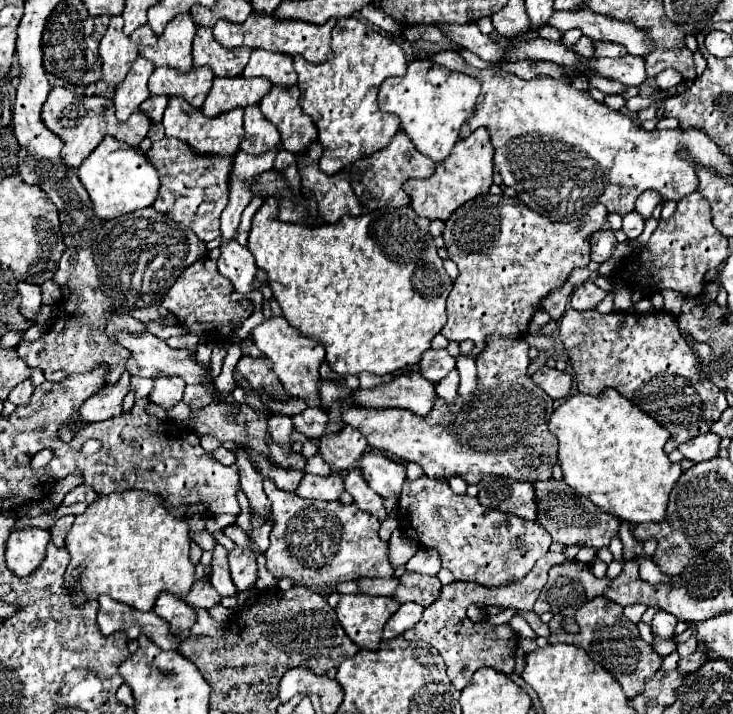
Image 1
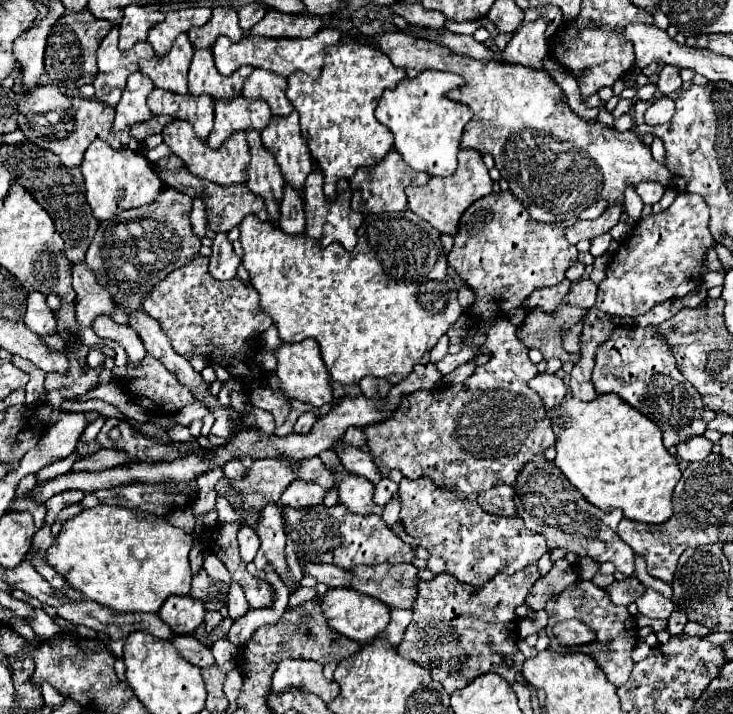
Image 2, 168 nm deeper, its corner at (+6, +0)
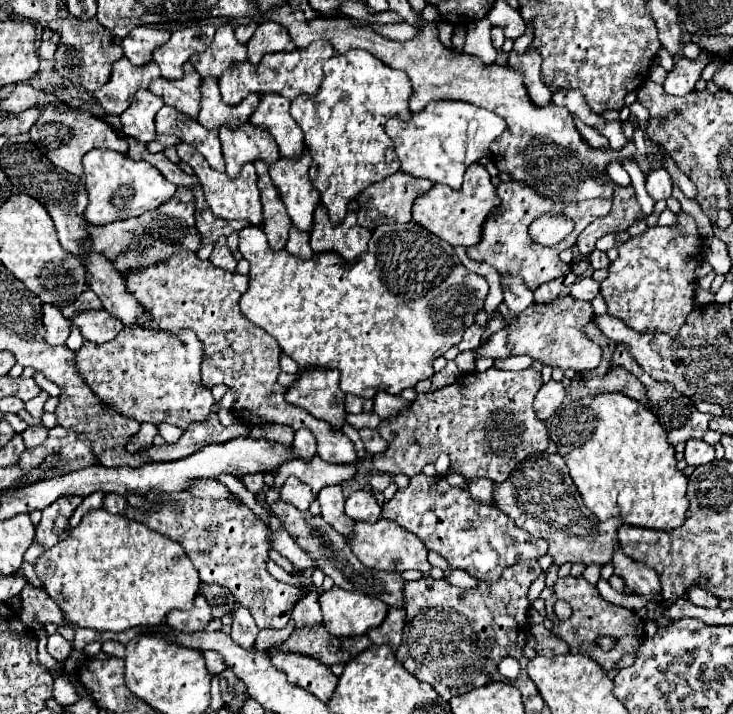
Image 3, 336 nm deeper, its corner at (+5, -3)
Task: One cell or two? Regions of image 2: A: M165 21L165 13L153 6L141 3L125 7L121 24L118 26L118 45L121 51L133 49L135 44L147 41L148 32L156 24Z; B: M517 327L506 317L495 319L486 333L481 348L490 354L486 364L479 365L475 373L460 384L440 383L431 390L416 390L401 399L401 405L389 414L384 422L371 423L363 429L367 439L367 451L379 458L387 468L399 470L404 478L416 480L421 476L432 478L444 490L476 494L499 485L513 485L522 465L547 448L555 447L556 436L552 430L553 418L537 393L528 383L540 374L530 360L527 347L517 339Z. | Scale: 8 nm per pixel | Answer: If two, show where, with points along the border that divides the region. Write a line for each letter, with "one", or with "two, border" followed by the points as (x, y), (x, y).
A: one
B: one

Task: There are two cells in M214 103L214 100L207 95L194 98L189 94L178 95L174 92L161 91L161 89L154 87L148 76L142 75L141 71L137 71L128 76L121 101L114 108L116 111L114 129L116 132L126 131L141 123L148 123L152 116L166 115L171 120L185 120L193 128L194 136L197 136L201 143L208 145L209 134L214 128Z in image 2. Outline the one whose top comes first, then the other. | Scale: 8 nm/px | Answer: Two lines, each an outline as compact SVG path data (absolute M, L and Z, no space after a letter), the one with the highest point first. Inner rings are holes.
M141 71L128 76L126 88L121 96L121 101L114 108L114 129L126 131L141 123L148 123L152 118L148 108L148 96L154 90L154 84L148 76Z
M154 87L148 96L148 108L151 110L152 116L164 116L169 119L185 120L186 123L194 130L194 136L197 136L201 143L208 145L209 134L214 128L214 100L207 95L194 98L191 95L178 95L174 92L161 91Z

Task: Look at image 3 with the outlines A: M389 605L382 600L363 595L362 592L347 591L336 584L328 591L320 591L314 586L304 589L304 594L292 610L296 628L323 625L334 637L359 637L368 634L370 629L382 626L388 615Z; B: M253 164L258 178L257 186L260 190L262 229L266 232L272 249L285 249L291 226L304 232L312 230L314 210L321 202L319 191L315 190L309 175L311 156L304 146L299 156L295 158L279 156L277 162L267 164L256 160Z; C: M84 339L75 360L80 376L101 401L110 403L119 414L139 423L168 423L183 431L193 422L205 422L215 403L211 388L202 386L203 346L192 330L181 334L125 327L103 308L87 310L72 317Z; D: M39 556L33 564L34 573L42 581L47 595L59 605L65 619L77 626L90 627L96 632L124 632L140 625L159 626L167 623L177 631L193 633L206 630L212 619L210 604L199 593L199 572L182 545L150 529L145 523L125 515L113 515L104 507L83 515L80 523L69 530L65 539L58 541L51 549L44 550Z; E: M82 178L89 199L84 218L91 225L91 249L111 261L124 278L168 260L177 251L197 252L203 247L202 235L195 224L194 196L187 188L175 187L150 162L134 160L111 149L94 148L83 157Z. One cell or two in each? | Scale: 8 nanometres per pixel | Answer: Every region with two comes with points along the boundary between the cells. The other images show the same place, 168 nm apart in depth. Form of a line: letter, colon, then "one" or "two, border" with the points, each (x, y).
A: two, border (320, 591), (318, 594), (318, 604), (321, 610), (322, 624)
B: two, border (269, 164), (267, 167), (268, 174), (293, 225)
C: two, border (125, 328), (105, 342), (97, 343), (84, 340)
D: two, border (198, 591), (190, 608), (172, 609), (165, 616), (165, 622)
E: two, border (177, 187), (173, 195), (156, 208), (146, 210), (138, 216), (91, 226)

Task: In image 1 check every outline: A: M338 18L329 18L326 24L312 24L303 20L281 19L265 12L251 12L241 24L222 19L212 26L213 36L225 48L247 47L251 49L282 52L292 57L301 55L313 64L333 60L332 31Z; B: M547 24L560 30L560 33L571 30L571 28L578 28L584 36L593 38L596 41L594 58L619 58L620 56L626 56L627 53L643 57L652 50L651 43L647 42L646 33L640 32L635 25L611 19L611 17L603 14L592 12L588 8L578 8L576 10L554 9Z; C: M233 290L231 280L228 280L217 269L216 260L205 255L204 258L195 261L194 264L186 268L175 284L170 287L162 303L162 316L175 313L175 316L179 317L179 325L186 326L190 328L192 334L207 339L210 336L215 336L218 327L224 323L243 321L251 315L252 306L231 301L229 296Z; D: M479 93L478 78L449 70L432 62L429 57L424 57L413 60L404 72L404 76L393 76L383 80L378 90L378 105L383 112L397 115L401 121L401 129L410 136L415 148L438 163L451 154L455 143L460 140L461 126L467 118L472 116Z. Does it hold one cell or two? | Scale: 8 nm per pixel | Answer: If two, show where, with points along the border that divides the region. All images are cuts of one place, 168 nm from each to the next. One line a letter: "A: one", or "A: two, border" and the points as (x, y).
A: one
B: two, border (596, 41), (618, 42), (627, 52)
C: one
D: one

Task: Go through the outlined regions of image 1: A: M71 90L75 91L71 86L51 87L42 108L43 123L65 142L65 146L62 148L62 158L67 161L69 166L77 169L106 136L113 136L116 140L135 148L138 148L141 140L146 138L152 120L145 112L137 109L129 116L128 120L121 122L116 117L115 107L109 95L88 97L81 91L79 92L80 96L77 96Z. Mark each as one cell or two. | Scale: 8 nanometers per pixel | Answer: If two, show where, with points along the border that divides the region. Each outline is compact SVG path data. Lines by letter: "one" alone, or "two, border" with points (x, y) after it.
A: one

